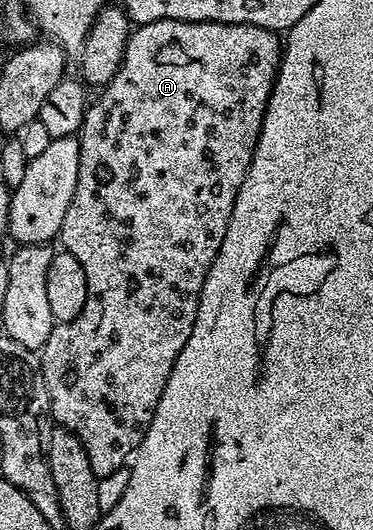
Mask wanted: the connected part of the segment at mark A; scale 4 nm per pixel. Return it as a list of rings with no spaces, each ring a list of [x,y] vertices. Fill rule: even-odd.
[[[157,20],[143,24],[131,31],[122,64],[110,83],[101,89],[102,97],[86,109],[86,118],[80,129],[80,174],[76,178],[76,194],[68,206],[68,214],[64,214],[60,241],[61,247],[71,252],[80,266],[84,266],[88,295],[84,308],[75,320],[67,324],[55,323],[47,332],[40,350],[40,371],[42,381],[46,383],[53,423],[77,436],[94,475],[99,478],[123,467],[137,453],[154,417],[154,407],[160,402],[168,374],[180,350],[184,350],[188,334],[192,334],[204,278],[220,250],[220,242],[224,242],[236,194],[248,174],[248,166],[258,145],[258,135],[262,133],[262,120],[266,116],[266,104],[270,100],[274,80],[278,77],[283,47],[279,33],[255,24],[217,24],[211,20]]]

